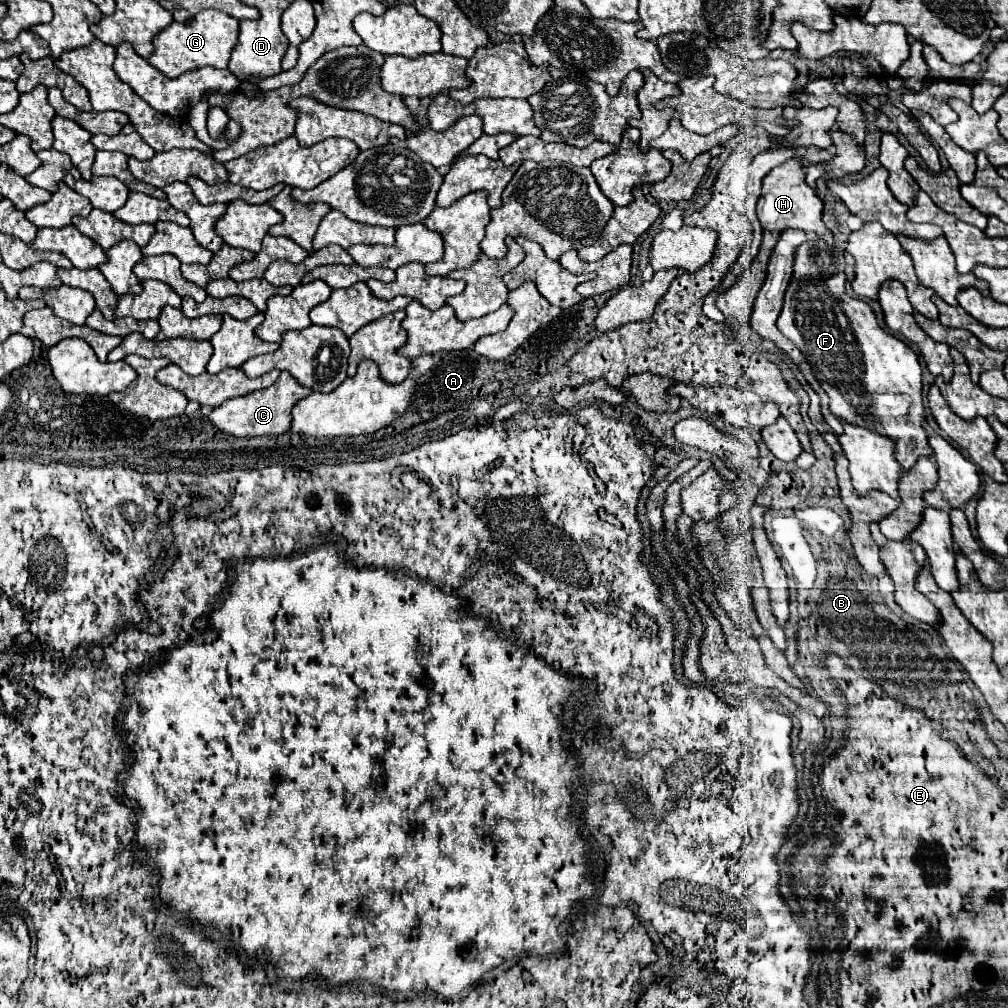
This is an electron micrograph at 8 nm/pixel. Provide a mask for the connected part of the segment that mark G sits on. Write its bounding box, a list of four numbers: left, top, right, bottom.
[147,10,239,78]

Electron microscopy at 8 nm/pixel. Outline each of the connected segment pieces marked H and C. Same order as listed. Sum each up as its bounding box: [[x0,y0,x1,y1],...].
[[749,160,831,272],[209,372,313,436]]

